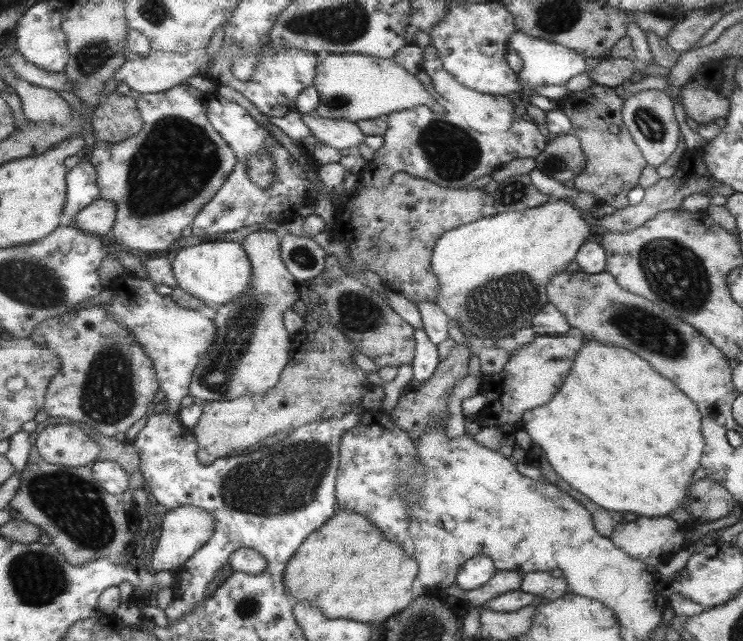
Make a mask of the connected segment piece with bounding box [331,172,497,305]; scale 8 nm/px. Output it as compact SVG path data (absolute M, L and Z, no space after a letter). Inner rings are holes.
M397 173L387 188L366 188L359 184L351 201L335 208L334 240L345 245L356 270L378 274L386 289L401 293L406 300L433 302L440 292L440 281L432 273L432 257L442 234L495 215L492 194L480 189L452 189L430 180Z

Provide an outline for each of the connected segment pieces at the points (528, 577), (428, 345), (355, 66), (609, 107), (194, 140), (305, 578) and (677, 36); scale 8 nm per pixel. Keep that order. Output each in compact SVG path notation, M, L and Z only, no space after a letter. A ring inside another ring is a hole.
M549 571L528 572L528 574L523 574L519 590L528 594L535 594L537 598L542 600L554 601L565 596L568 591L568 583L563 576L555 578L550 575Z
M424 328L422 330L415 329L414 339L416 339L416 346L412 362L413 378L418 381L428 380L441 361L437 345L428 338Z
M356 53L325 54L318 63L313 85L320 98L316 114L356 124L421 105L436 106L432 93L421 83L421 79L402 67L396 59L363 58Z
M596 84L583 91L569 92L559 100L559 109L570 118L571 134L580 140L581 150L588 161L583 172L574 178L574 189L583 194L594 195L598 204L617 209L623 209L630 204L628 193L640 184L642 172L647 166L641 148L625 127L624 104L625 98L616 94L614 89ZM610 124L618 125L620 133L610 133Z
M187 82L178 84L169 91L141 94L137 104L141 117L144 118L142 131L137 136L116 144L95 142L94 150L90 152L91 163L97 169L102 199L117 204L117 218L112 231L114 240L126 249L130 248L135 253L156 253L170 248L181 238L182 230L191 226L202 208L217 196L233 172L237 164L236 154L225 138L210 125L204 94Z
M338 509L328 523L309 535L297 554L286 564L284 576L287 593L296 602L309 602L321 608L329 620L356 620L382 625L390 616L402 613L412 603L412 582L417 578L418 560L398 541L390 541L374 527L368 517L350 509Z
M698 9L691 12L685 19L675 23L667 36L668 45L677 53L685 53L692 49L723 15L722 9L713 12L710 9Z

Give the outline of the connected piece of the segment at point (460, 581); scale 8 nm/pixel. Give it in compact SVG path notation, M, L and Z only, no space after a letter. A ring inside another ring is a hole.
M479 554L470 558L461 567L456 583L463 590L475 590L484 586L496 574L496 571L495 562L488 555Z

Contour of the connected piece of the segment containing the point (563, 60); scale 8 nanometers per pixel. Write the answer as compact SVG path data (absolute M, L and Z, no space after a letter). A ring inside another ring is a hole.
M516 32L510 35L510 48L514 48L523 60L522 70L518 72L521 90L536 89L544 85L565 86L571 78L586 70L586 60L581 54L561 44L551 43L526 33Z

